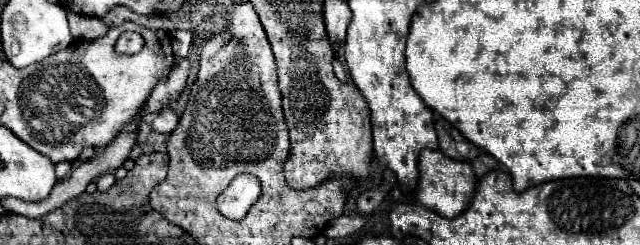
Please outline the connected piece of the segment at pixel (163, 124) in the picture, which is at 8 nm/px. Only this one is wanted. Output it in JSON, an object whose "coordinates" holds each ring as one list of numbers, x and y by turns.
{"coordinates":[[163,109,151,123,155,133,171,133,177,127,177,115,173,109]]}

